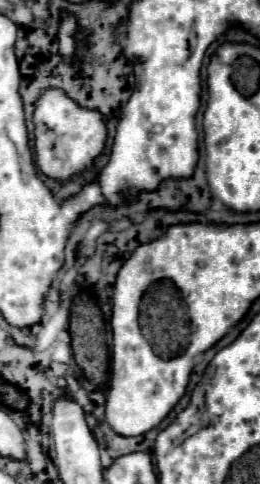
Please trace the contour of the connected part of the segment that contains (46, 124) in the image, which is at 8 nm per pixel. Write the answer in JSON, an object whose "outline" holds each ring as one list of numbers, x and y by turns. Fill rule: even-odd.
{"outline":[[49,88,41,94,35,104,33,124,37,166,43,174,57,180,67,180,69,176,87,170,91,166,91,160,101,154,107,138,103,116,97,110,81,108,57,88]]}

